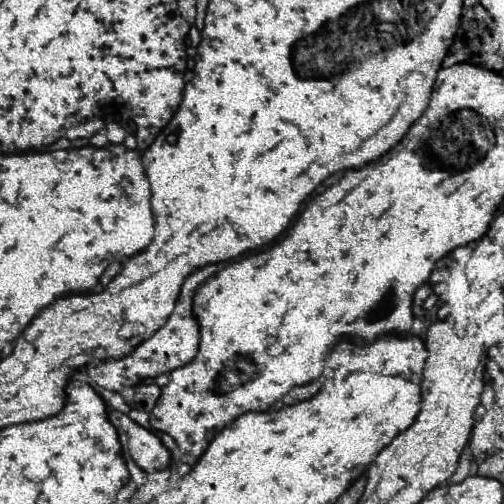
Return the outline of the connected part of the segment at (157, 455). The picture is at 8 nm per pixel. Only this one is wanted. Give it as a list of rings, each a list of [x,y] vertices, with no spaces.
[[[119,415],[117,419],[117,429],[125,431],[129,441],[127,441],[127,451],[129,457],[135,461],[135,465],[139,465],[145,473],[157,471],[167,467],[169,463],[169,453],[163,447],[161,439],[153,433],[147,431],[143,427],[139,427],[137,423],[133,423],[127,415]]]

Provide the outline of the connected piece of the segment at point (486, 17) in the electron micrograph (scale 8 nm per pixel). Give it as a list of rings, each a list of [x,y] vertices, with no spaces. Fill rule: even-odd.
[[[481,5],[463,7],[457,31],[453,35],[453,43],[447,51],[443,67],[451,67],[457,63],[473,63],[483,65],[489,55],[497,51],[497,43],[493,39],[493,21],[491,15]]]

